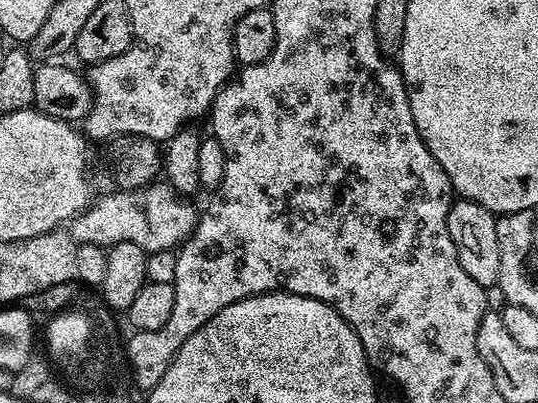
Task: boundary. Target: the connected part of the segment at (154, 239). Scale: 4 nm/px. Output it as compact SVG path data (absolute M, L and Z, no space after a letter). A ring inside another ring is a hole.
M152 183L142 189L114 191L115 193L101 198L99 202L96 200L74 218L74 240L79 245L104 247L117 243L137 243L137 247L148 254L182 246L198 225L198 210L195 211L191 204L183 202L182 196L177 197L174 193L176 190L170 184L159 184Z

